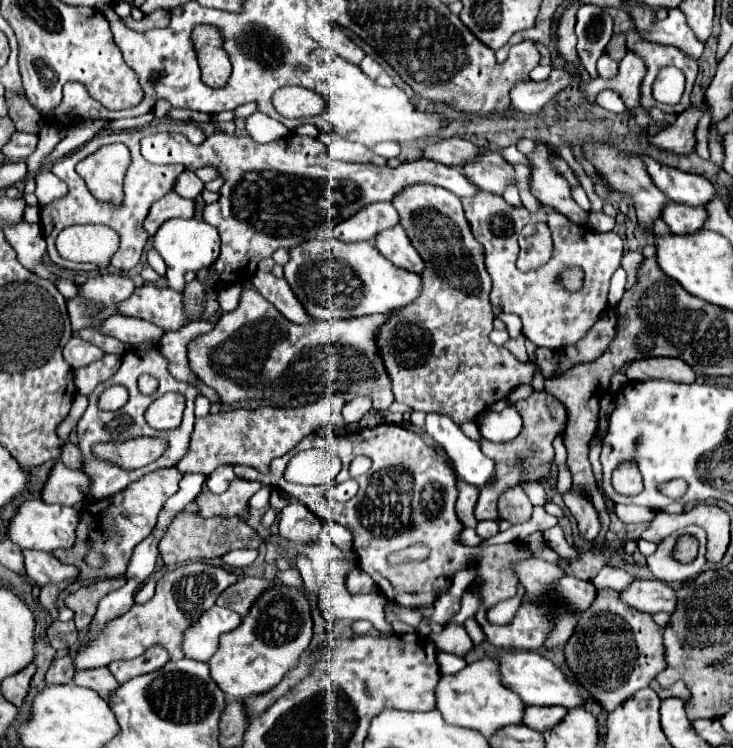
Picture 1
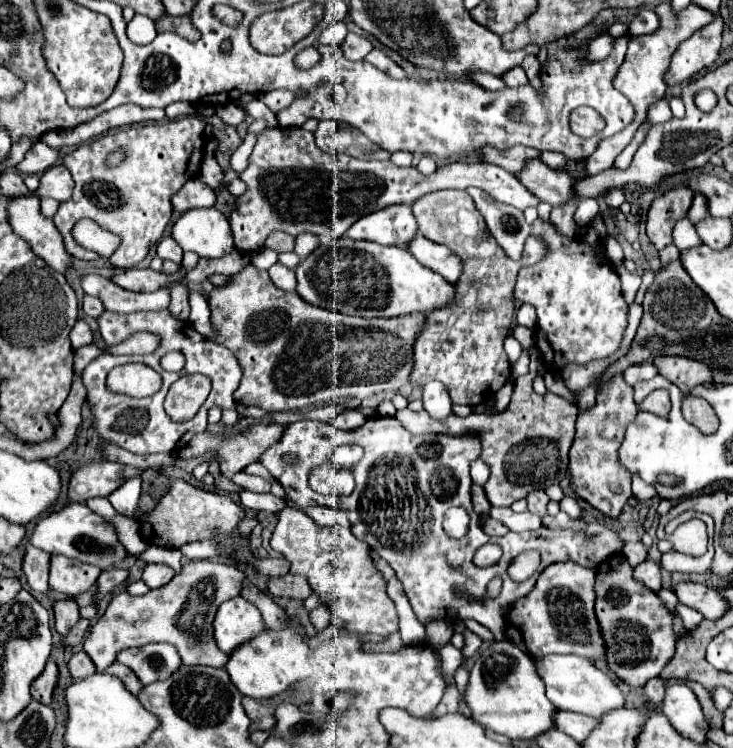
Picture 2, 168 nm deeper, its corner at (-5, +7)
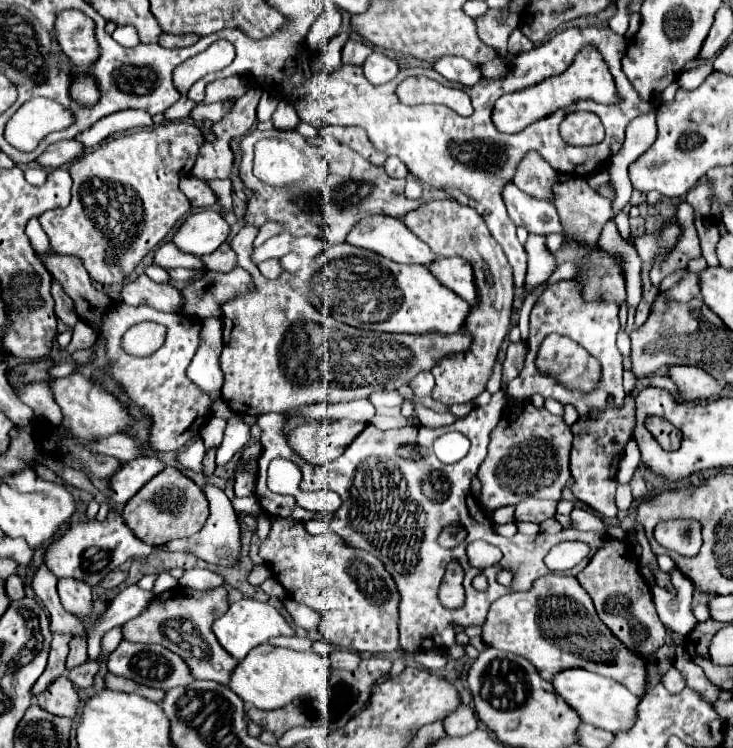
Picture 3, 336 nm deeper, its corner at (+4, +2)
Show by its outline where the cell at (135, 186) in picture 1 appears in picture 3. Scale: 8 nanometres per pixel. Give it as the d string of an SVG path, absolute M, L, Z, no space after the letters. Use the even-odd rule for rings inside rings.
M171 122L156 128L139 128L134 132L119 132L119 138L113 138L101 144L93 152L79 156L69 172L73 178L73 198L67 208L47 210L39 216L41 228L51 240L51 246L57 254L77 256L87 268L89 276L105 286L123 282L137 264L169 234L175 222L191 210L189 200L179 190L179 180L191 172L199 148L205 138L197 126L187 126L189 122Z

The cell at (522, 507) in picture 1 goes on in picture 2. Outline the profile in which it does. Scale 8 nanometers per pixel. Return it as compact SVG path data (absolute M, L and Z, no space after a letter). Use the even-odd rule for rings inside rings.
M542 489L530 493L530 497L526 497L526 501L528 501L528 511L530 513L536 513L540 517L546 515L546 505L548 505L550 499L548 499L548 495Z

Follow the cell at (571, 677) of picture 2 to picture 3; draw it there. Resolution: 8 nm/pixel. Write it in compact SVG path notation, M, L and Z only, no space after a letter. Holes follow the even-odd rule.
M573 668L573 670L565 670L557 674L553 680L553 688L571 708L579 712L581 720L587 724L593 724L609 732L621 732L621 730L629 730L629 726L633 726L635 722L639 698L631 694L623 684L611 678L605 678L605 676L599 676L581 668Z

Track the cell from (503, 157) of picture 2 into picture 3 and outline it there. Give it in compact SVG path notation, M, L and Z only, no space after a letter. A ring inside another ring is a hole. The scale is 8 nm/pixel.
M527 154L519 170L515 174L515 186L527 192L529 196L545 202L553 202L553 186L559 182L559 174L539 156L539 154Z

